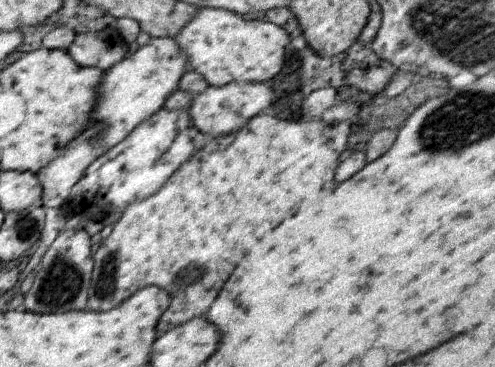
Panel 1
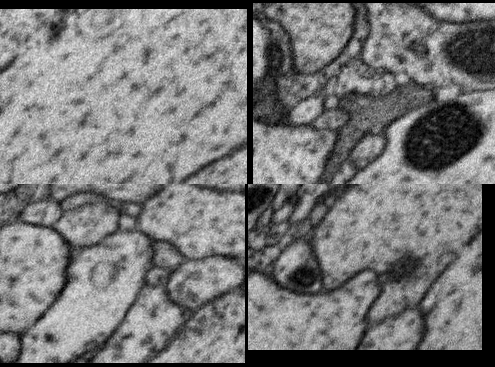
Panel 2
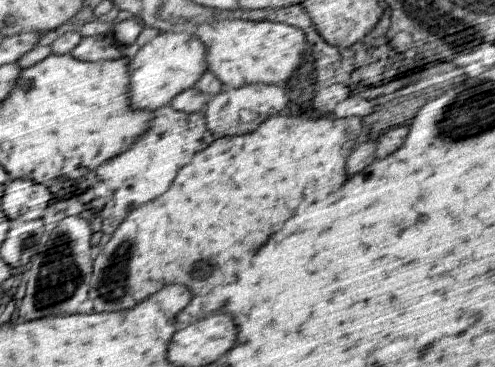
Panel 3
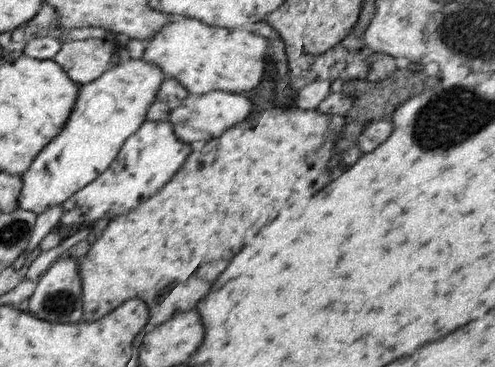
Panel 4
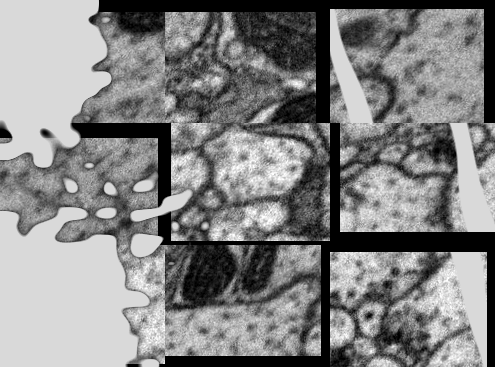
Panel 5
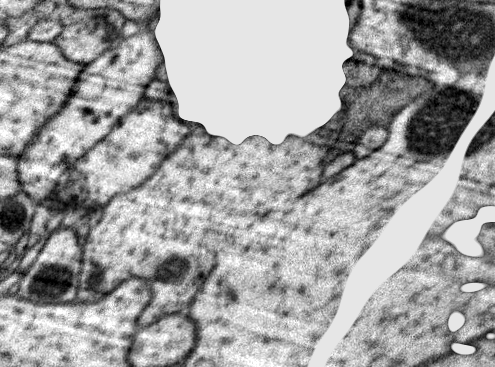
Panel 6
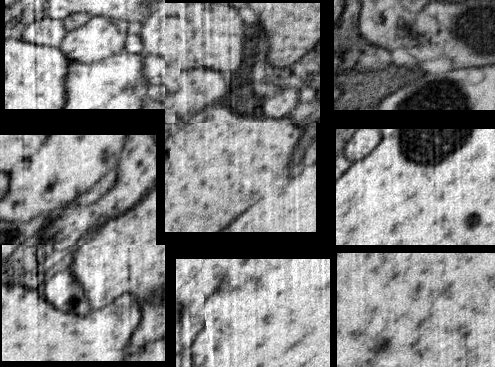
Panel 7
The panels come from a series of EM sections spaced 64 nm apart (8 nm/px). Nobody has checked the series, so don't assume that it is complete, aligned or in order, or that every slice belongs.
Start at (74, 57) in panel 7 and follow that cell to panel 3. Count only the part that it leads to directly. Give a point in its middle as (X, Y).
(103, 48)

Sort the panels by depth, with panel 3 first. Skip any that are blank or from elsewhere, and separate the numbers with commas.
3, 5, 1, 6, 4, 2, 7

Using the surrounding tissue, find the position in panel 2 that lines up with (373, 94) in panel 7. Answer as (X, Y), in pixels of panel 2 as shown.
(375, 120)

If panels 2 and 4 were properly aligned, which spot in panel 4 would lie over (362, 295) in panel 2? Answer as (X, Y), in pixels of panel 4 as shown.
(122, 324)

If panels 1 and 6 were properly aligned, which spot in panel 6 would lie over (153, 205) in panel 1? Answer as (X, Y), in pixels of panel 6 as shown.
(141, 197)

